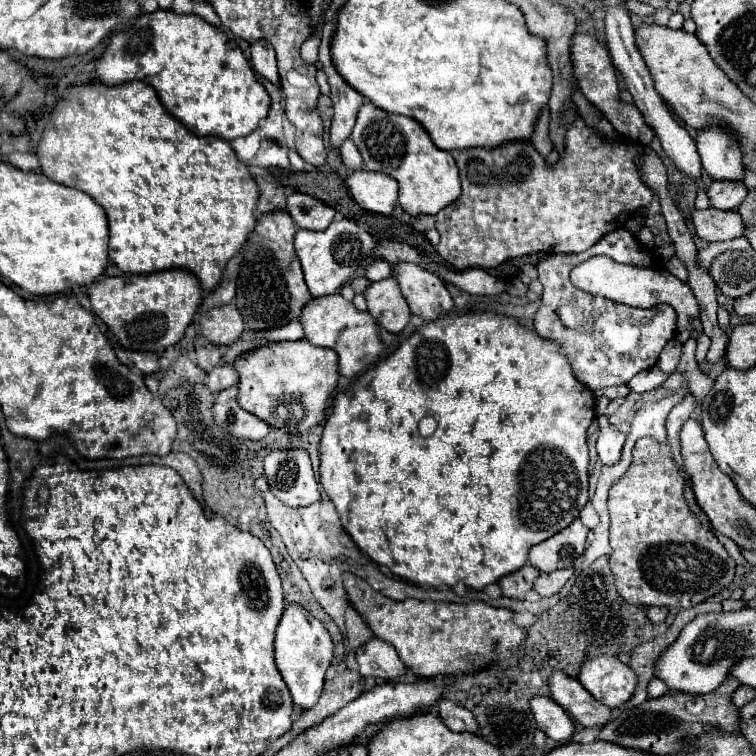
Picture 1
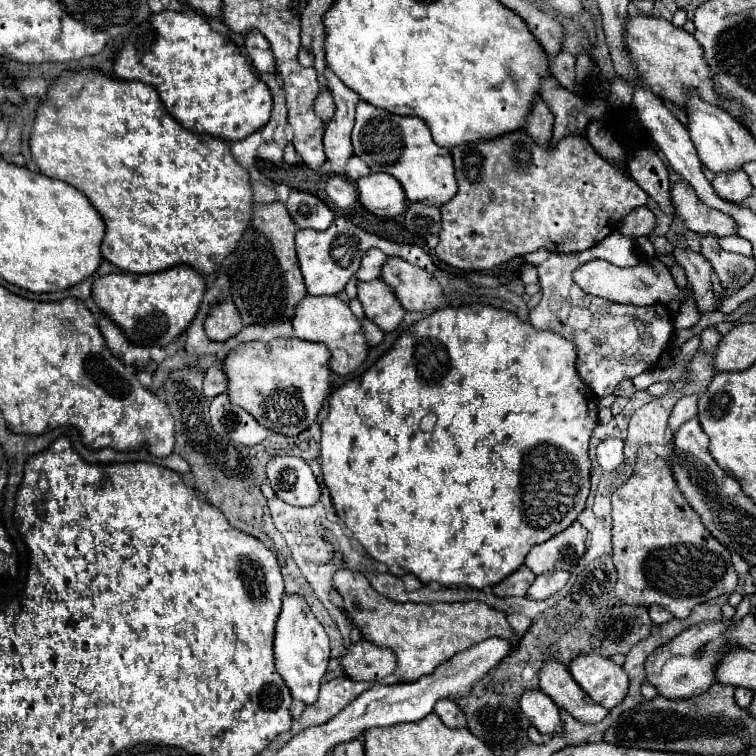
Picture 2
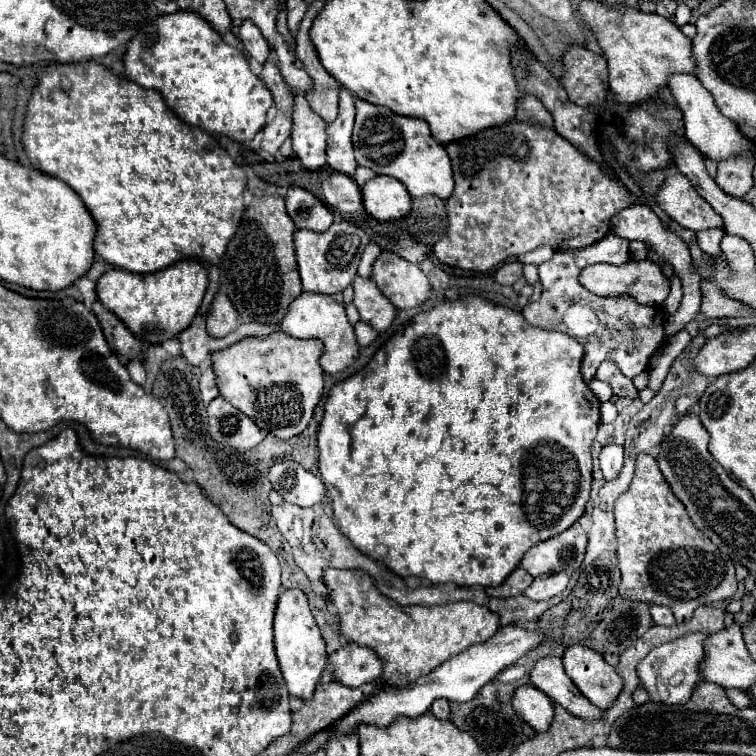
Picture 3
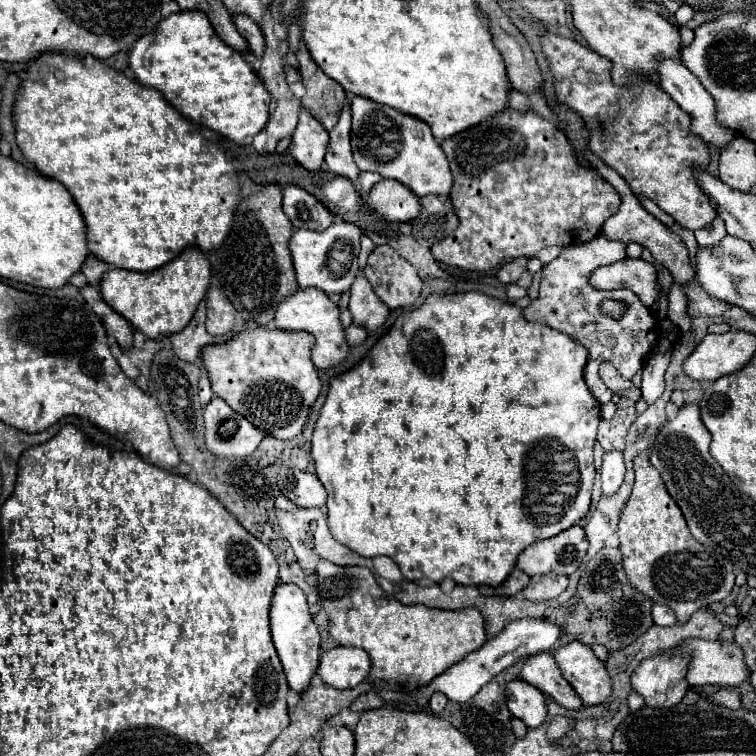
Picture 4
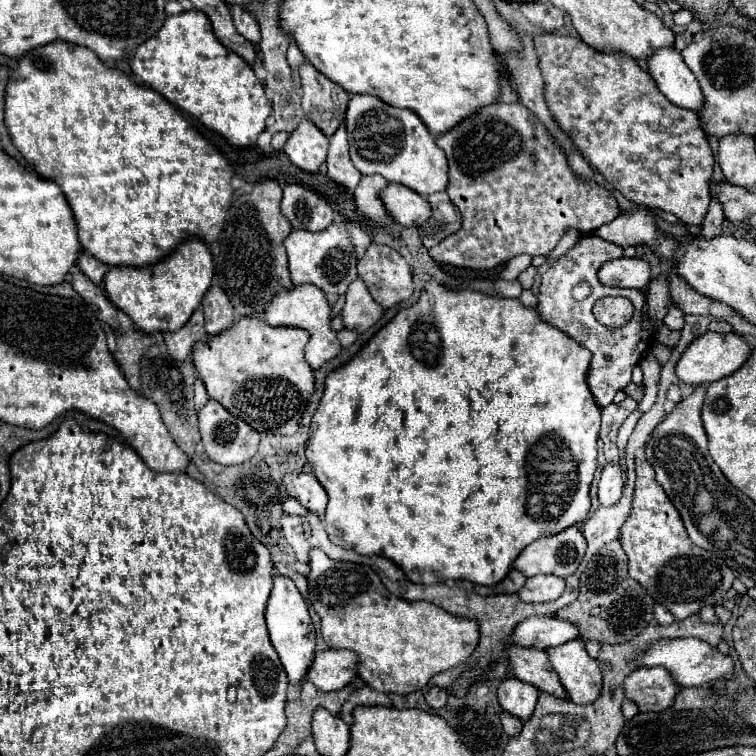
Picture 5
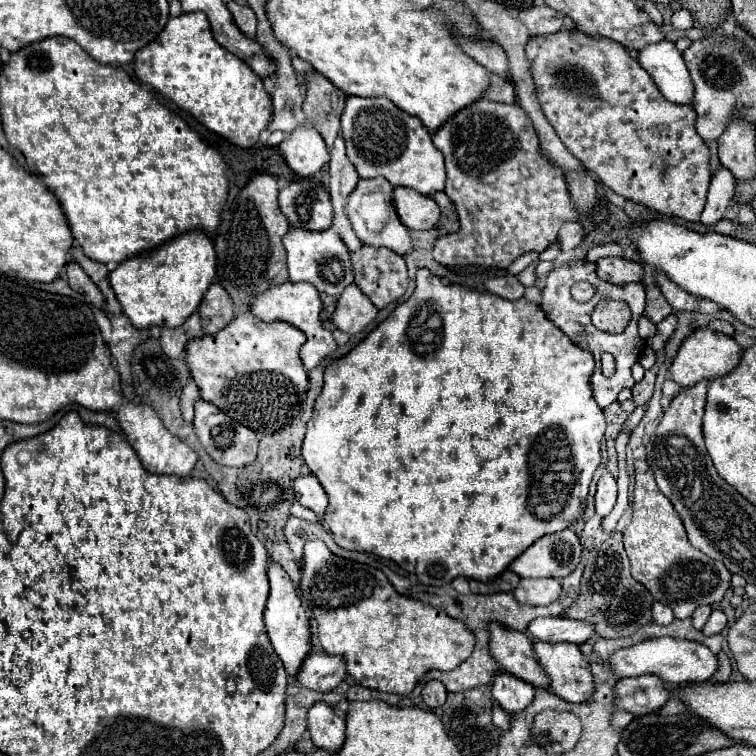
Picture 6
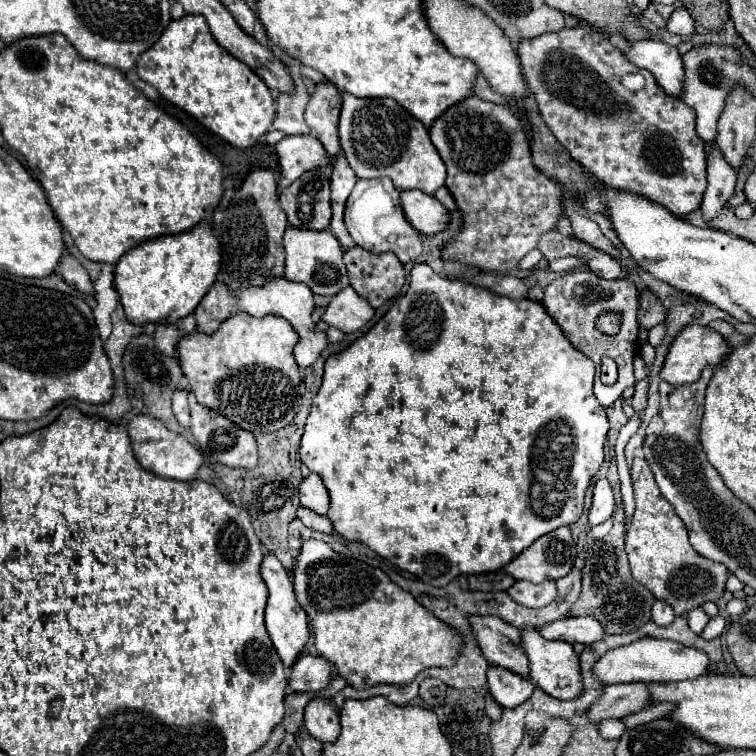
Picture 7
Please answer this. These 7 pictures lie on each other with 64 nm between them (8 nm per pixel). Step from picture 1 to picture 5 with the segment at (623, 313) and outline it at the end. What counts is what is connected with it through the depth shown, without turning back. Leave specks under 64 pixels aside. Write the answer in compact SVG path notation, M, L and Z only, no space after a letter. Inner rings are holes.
M600 236L580 238L578 244L574 244L564 256L560 256L552 266L546 268L546 272L542 274L542 284L540 284L540 292L538 292L538 304L536 304L536 312L548 324L566 332L570 338L574 338L578 344L586 346L592 352L592 362L590 362L586 380L588 380L588 386L600 408L612 404L612 398L616 396L616 392L622 390L626 384L630 384L634 366L642 360L644 352L652 346L652 340L654 340L652 334L642 330L642 326L640 326L644 294L630 290L630 288L608 288L608 286L602 286L596 278L596 272L606 261L621 258L623 252L624 248L602 240ZM578 282L588 282L590 290L592 290L590 296L582 302L572 298L572 288ZM604 296L624 296L634 304L634 314L628 320L628 324L612 330L594 318L592 306L596 300L600 300Z

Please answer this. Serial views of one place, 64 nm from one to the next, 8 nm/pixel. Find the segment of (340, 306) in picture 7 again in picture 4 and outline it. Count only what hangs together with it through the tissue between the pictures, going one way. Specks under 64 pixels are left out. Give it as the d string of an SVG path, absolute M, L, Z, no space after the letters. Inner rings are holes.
M358 274L352 288L350 288L350 312L354 316L354 324L366 328L368 332L374 332L378 330L388 314L390 314L390 308L376 296L374 288L370 286L370 282Z

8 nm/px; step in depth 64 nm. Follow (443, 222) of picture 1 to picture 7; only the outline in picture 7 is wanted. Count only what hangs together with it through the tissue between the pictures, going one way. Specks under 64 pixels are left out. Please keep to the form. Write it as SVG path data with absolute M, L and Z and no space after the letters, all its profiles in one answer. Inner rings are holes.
M470 96L460 104L448 108L432 124L430 138L448 168L446 188L454 196L456 206L464 220L462 232L450 242L442 244L440 248L442 260L456 260L462 264L478 266L482 270L506 272L516 268L518 262L524 258L524 254L538 248L540 236L544 232L556 230L558 218L562 216L562 202L564 202L562 186L552 178L544 176L534 166L528 130L512 108L484 102L476 96Z

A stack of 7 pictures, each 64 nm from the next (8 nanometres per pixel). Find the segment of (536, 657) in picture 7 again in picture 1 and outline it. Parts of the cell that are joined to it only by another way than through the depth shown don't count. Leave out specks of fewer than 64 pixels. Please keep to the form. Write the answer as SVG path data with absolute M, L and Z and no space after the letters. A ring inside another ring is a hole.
M598 656L584 662L578 680L596 700L610 708L628 702L636 688L634 670L616 656Z

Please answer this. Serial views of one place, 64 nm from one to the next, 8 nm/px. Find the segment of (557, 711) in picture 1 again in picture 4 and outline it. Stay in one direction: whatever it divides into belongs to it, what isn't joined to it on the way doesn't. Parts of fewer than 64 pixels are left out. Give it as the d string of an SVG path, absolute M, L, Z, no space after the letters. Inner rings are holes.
M514 680L508 684L506 702L510 712L520 718L528 728L538 728L546 722L546 696L524 680Z

